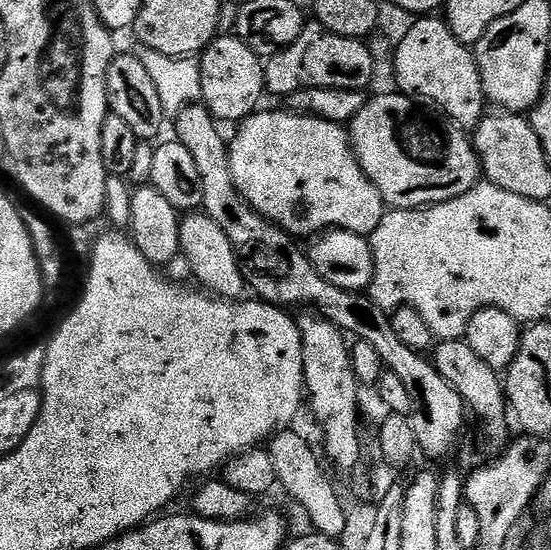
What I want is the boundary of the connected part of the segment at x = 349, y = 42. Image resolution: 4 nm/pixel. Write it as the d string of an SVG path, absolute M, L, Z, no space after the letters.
M315 20L305 21L294 44L282 48L267 59L264 68L264 88L269 95L287 96L306 88L350 88L364 90L372 82L378 64L371 58L367 41L338 36Z

